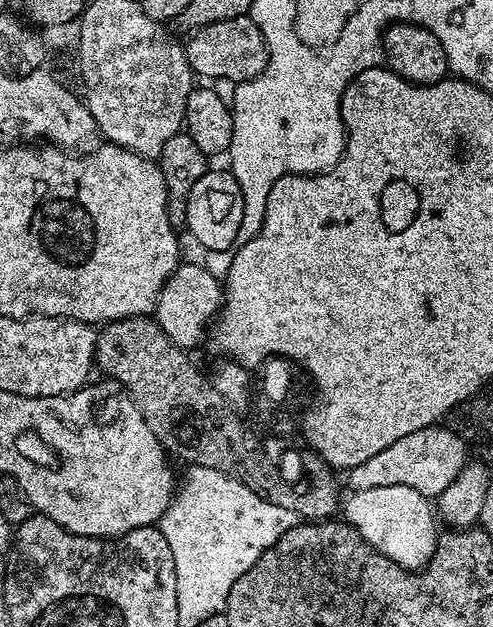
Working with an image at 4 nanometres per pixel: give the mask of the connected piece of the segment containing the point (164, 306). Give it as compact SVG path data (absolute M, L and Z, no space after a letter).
M186 261L177 266L175 272L168 277L167 283L160 289L159 299L156 301L154 310L154 319L159 322L160 329L174 344L188 351L201 339L203 331L205 334L207 325L219 314L222 306L223 286L221 280L210 275L203 264L187 263Z

